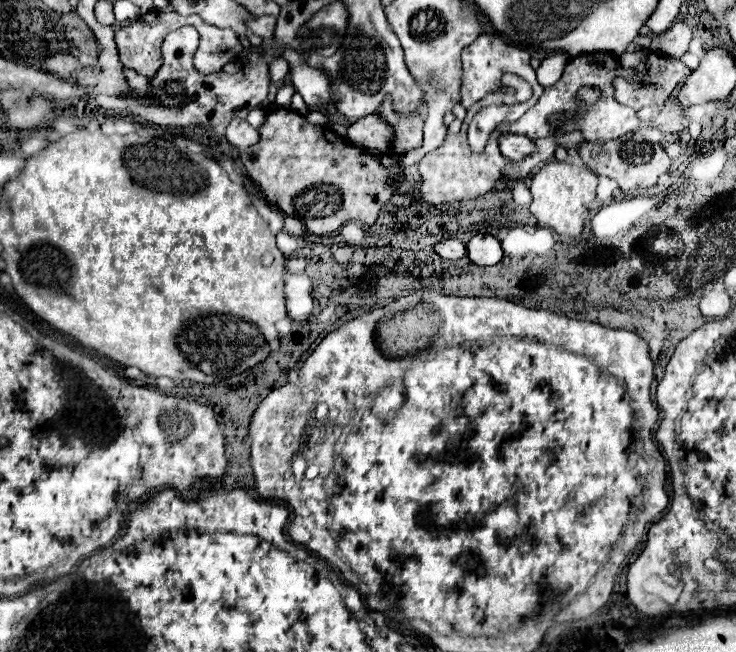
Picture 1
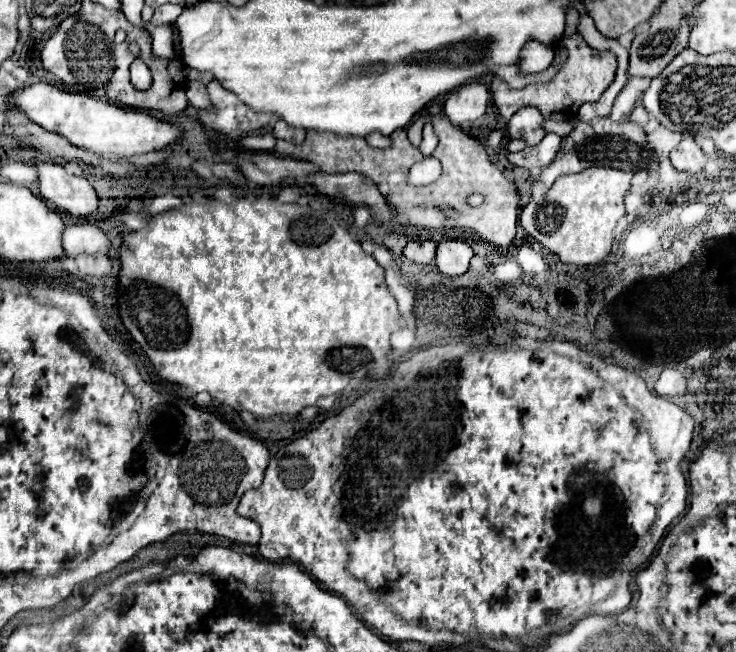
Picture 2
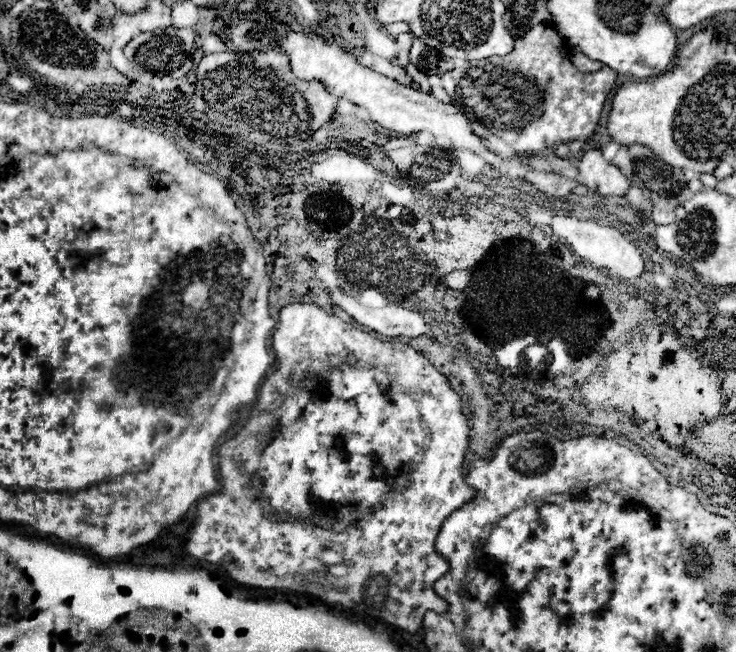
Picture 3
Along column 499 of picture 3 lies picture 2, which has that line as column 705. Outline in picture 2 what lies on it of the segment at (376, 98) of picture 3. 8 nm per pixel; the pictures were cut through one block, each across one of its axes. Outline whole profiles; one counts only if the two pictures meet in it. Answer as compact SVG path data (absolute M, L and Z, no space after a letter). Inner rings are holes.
M684 136L682 142L670 152L670 162L680 170L680 172L698 172L706 164L706 156L696 144L694 136Z

